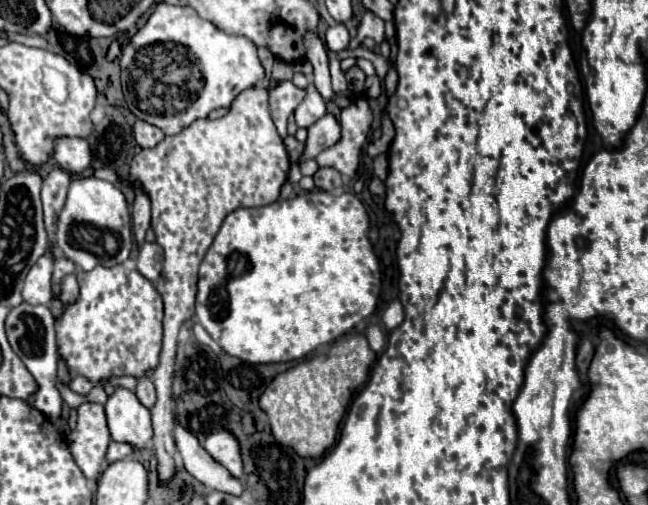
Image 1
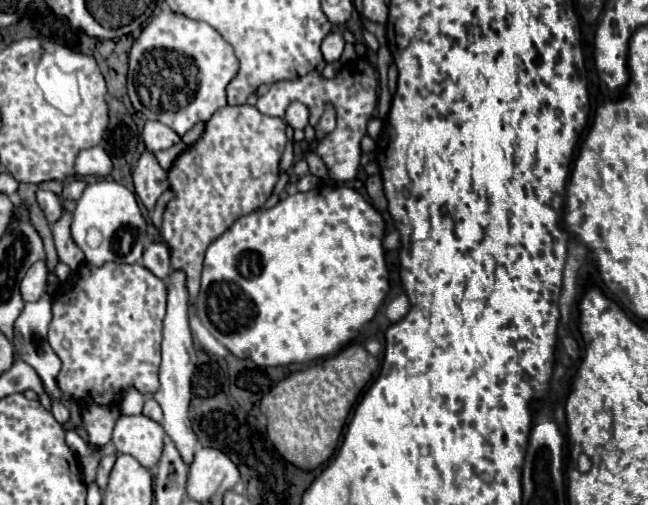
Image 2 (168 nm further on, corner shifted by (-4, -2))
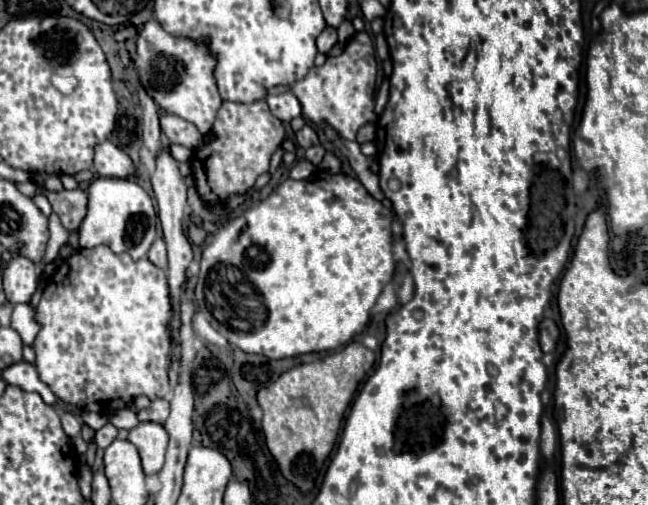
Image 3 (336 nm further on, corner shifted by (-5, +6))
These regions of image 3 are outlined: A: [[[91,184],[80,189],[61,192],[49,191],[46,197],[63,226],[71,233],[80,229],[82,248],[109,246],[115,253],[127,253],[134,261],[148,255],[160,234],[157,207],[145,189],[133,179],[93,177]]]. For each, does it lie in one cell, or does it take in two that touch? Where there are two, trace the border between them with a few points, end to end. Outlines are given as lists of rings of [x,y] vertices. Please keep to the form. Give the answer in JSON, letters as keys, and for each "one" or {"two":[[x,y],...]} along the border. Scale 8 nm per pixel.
{"A":{"two":[[85,187],[87,210],[80,221],[80,228]]}}

